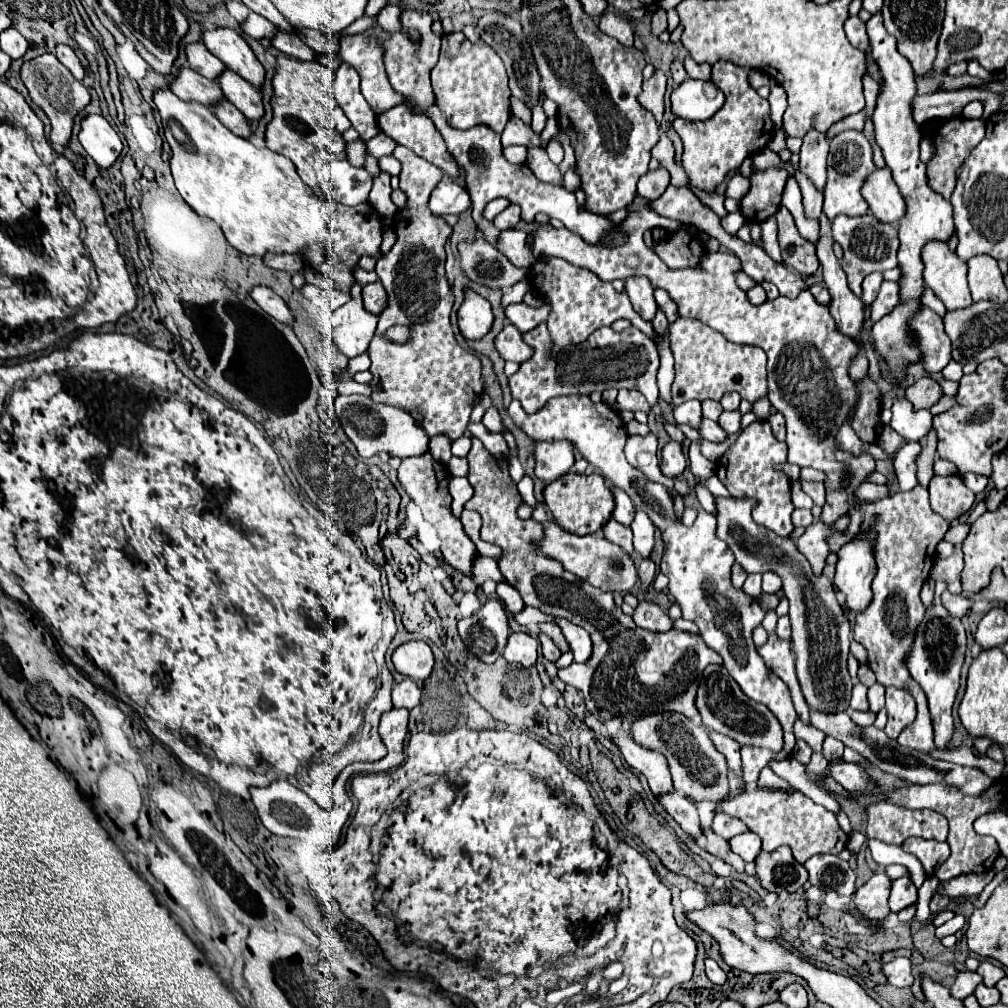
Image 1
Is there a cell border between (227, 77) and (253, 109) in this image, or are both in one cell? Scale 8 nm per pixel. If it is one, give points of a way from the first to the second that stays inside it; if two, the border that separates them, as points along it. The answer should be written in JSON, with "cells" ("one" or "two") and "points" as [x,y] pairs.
{"cells":"one","points":[[250,109]]}

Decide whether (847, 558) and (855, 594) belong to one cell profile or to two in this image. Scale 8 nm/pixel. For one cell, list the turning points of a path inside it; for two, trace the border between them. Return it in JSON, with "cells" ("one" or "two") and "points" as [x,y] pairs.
{"cells":"one","points":[[851,576]]}

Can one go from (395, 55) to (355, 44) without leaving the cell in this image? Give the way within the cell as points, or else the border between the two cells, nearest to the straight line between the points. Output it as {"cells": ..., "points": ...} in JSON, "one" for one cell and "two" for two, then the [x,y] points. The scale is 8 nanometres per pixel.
{"cells":"two","points":[[390,34],[389,38],[381,40],[385,52],[384,63],[386,73],[392,87],[402,93],[403,96],[406,96],[409,102]]}

